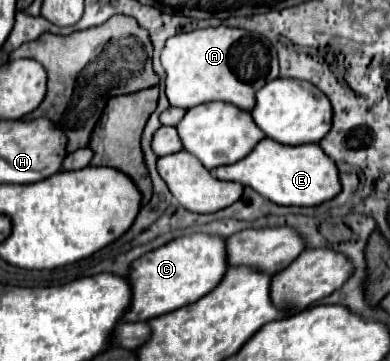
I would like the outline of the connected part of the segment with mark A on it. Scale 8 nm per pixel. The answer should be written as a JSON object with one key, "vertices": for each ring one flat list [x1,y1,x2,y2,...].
{"vertices":[[224,25,174,35,172,39,168,39,160,59,166,69,168,101,172,107,182,107,182,109,190,109,208,101,226,101,244,111,252,111,252,107,256,105,256,91,262,89,268,81,278,79,278,55,272,43,258,33,252,33,246,29,224,27]]}

